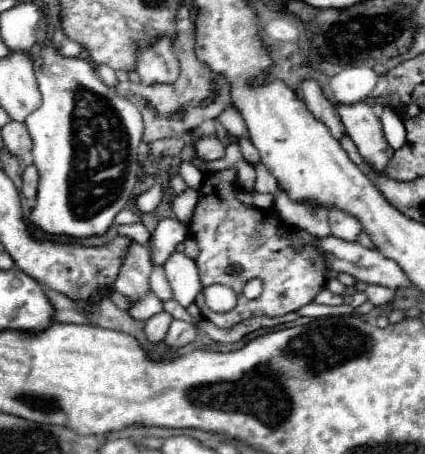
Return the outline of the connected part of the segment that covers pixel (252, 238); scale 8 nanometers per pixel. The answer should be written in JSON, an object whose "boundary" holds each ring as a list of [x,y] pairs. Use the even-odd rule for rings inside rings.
{"boundary":[[[235,168],[217,170],[211,172],[211,176],[205,174],[205,180],[199,188],[199,202],[189,222],[189,232],[199,244],[199,256],[195,262],[199,268],[201,284],[203,286],[225,284],[233,288],[237,294],[237,306],[231,312],[223,314],[207,308],[203,292],[199,292],[195,298],[195,304],[199,306],[201,314],[209,322],[225,330],[253,316],[275,318],[299,310],[301,306],[313,302],[315,296],[325,288],[329,272],[323,252],[319,252],[319,246],[315,246],[315,242],[319,240],[317,236],[299,228],[293,228],[295,232],[289,232],[289,236],[281,236],[283,222],[279,220],[277,214],[267,214],[265,210],[243,204],[239,202],[237,194],[239,188]],[[299,240],[301,240],[299,248],[303,250],[303,254],[295,252],[295,242]],[[231,266],[237,266],[241,270],[237,274],[229,272]],[[251,278],[263,280],[263,294],[255,300],[247,300],[243,296],[243,286]]]}

